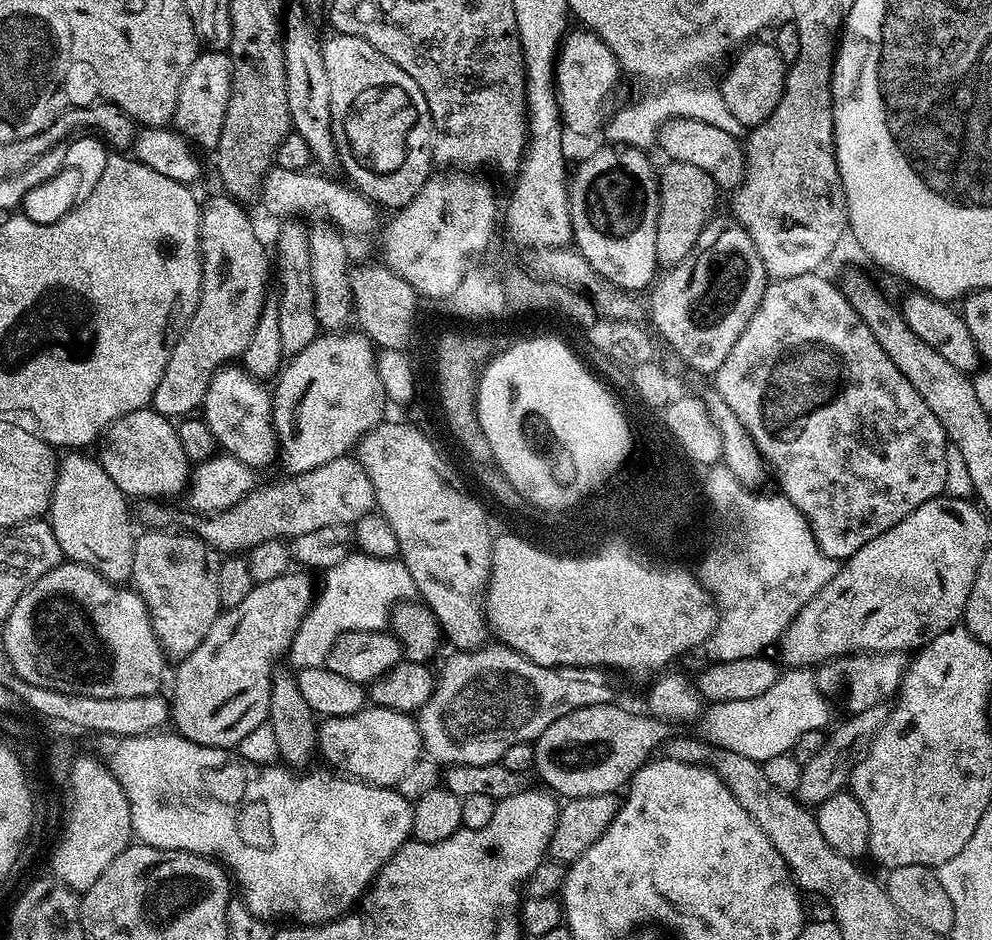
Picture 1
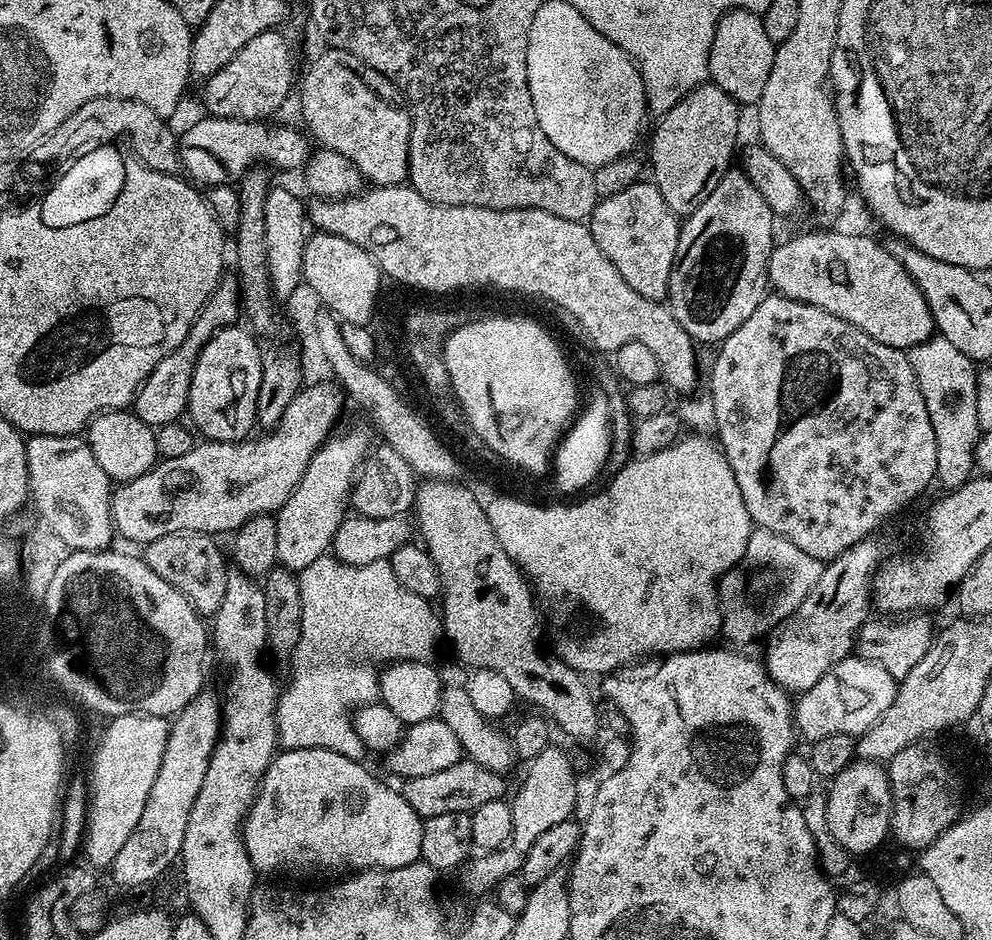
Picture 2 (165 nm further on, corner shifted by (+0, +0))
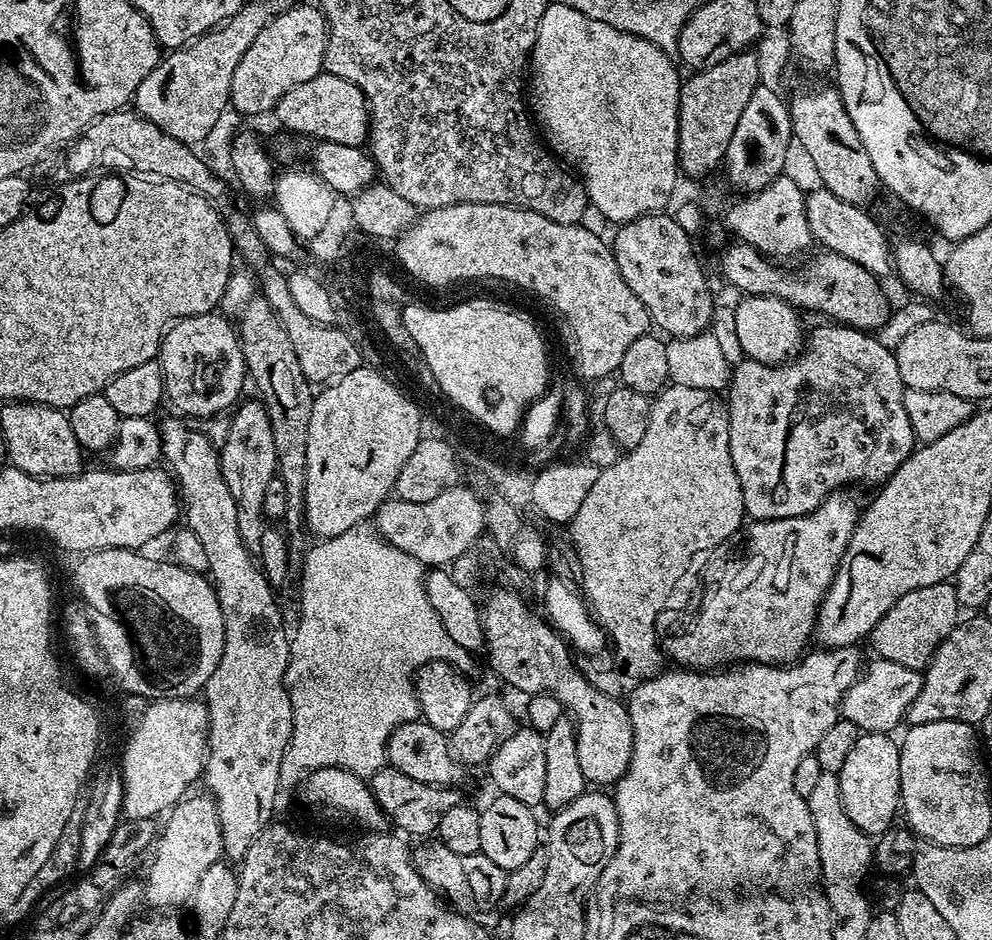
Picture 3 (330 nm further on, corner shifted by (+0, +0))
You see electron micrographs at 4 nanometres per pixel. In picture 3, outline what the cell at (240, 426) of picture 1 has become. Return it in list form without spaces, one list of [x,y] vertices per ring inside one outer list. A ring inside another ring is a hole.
[[[219,311],[177,320],[160,341],[158,359],[164,375],[167,403],[172,403],[177,413],[185,412],[180,413],[185,417],[219,417],[241,399],[244,380],[246,384],[246,369],[240,338],[233,321]]]

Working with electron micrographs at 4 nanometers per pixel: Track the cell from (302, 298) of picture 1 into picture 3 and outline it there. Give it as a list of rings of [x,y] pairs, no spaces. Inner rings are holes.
[[[259,399],[246,400],[235,409],[236,414],[233,417],[231,415],[226,440],[218,451],[226,490],[230,490],[234,506],[238,510],[238,534],[242,534],[242,542],[249,550],[256,550],[266,527],[263,514],[266,489],[270,480],[276,478],[278,473],[274,454],[274,430],[270,426],[268,409]]]

